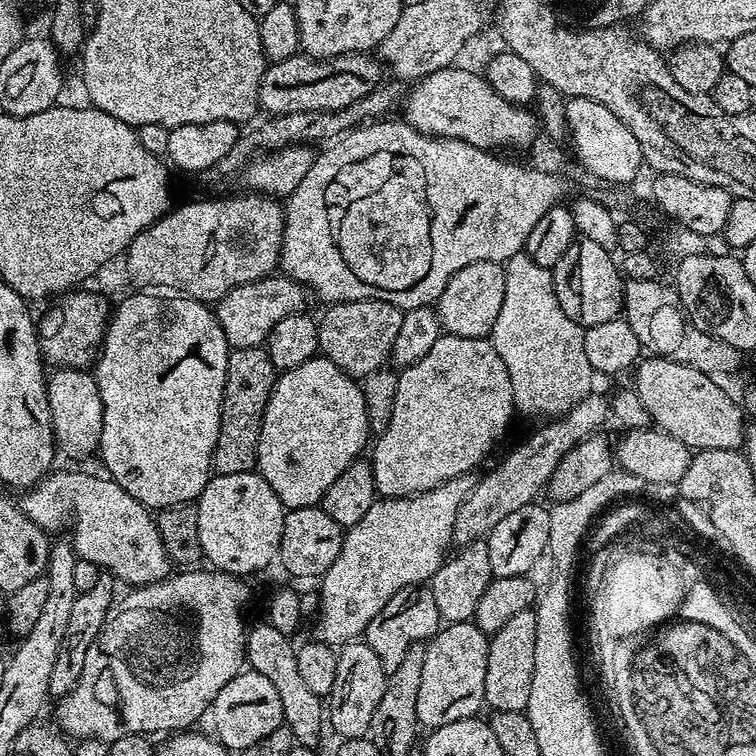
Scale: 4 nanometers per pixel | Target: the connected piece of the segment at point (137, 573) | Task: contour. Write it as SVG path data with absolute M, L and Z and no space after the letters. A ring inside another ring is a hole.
M49 471L39 484L23 493L24 513L38 527L55 534L72 524L70 543L77 557L94 562L117 581L125 580L128 586L153 584L169 575L170 561L149 509L126 494L111 478L91 476L88 472L56 471Z

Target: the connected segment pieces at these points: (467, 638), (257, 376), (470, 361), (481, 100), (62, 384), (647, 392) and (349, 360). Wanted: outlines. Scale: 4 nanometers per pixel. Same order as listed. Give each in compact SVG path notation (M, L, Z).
M475 622L467 624L444 624L440 631L427 641L422 662L422 683L418 685L417 725L425 729L441 728L450 722L470 720L479 708L485 707L484 687L486 686L486 658L488 657L489 633L482 631Z
M267 347L232 348L229 351L226 382L220 403L218 442L212 451L212 472L215 475L242 474L256 468L262 418L277 375L278 370L270 362Z
M442 334L430 346L430 354L398 375L398 390L394 394L394 414L390 426L375 437L371 445L370 463L376 491L381 497L412 496L446 483L455 476L464 476L483 458L492 440L502 435L508 418L514 413L510 374L506 362L498 358L491 339L458 337Z
M460 67L443 68L411 85L402 104L406 123L425 136L461 140L489 150L530 147L536 132L538 136L537 117L527 107L514 104L495 92L479 71L467 72Z
M60 368L47 377L48 405L52 419L52 435L57 449L72 456L88 456L97 451L102 438L102 398L98 394L96 377L82 368Z
M641 359L635 369L637 372L634 390L640 395L640 400L646 406L646 410L649 411L651 423L659 431L670 433L674 438L678 438L678 442L682 442L690 450L703 450L705 448L730 450L731 448L739 449L743 445L746 417L737 401L731 400L722 390L714 386L714 382L706 374L702 374L688 365L668 359L648 359L650 360Z
M347 300L344 304L334 304L325 309L324 317L319 317L318 320L320 352L330 362L334 362L338 370L353 378L363 378L369 376L371 372L381 371L389 363L394 337L398 334L399 327L402 326L404 312L401 309L396 308L390 302L381 300Z

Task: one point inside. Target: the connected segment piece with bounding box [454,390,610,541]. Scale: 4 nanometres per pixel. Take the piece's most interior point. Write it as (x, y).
(523, 474)

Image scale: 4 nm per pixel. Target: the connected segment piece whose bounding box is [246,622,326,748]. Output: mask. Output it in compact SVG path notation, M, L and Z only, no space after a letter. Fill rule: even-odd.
M260 622L247 631L246 660L251 671L262 674L274 685L278 699L282 702L284 715L283 727L289 728L294 734L296 743L305 744L308 748L319 745L320 731L326 728L326 704L318 694L313 694L307 686L302 674L298 670L298 658L293 641L286 634L278 634L274 626Z

